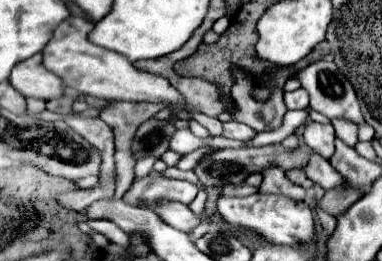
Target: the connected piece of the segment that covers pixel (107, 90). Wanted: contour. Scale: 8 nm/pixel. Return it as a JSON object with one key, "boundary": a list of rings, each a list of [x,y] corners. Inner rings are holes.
{"boundary":[[[71,16],[63,20],[53,38],[43,50],[43,64],[63,78],[69,88],[75,88],[81,94],[93,94],[99,98],[109,100],[127,100],[127,102],[159,102],[159,104],[183,104],[183,96],[175,90],[167,78],[159,78],[157,74],[149,74],[145,70],[137,70],[133,62],[125,56],[101,48],[89,42],[89,32],[93,30],[93,22]]]}

